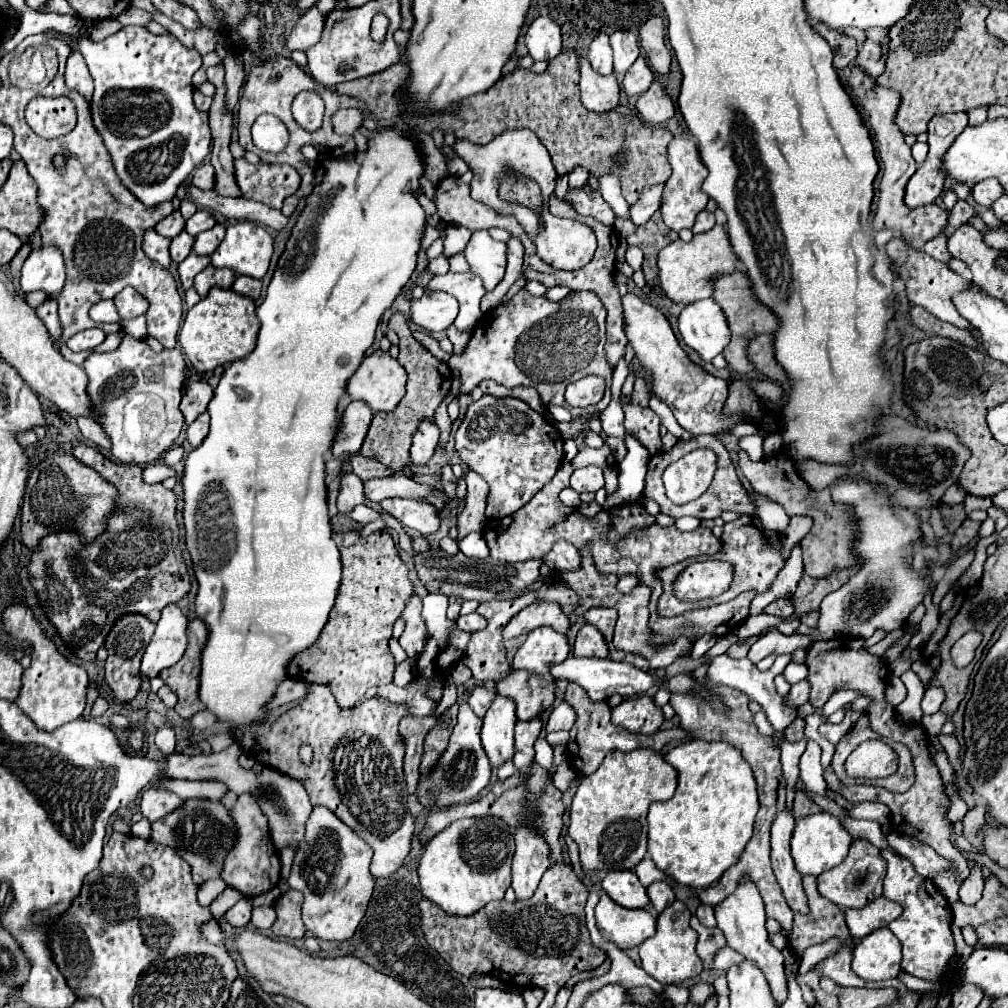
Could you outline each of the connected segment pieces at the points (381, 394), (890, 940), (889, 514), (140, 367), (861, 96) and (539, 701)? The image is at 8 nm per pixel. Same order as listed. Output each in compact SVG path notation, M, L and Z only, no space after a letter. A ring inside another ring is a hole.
M376 350L362 360L346 392L352 400L364 400L374 412L390 412L404 398L406 370L388 352Z
M876 930L862 938L854 948L852 970L868 982L896 978L900 974L900 942L888 930Z
M844 480L840 482L840 486L834 484L832 488L832 498L834 502L840 504L850 504L854 506L854 512L858 518L866 518L866 520L858 520L858 540L856 540L856 554L864 558L864 564L860 568L858 574L854 574L848 584L844 584L842 588L838 588L836 592L830 592L820 606L820 620L818 626L810 632L814 640L820 638L832 638L832 636L854 636L854 638L870 638L874 634L876 628L884 628L886 632L892 632L896 628L902 628L906 624L906 618L910 616L910 612L922 602L924 592L928 590L928 584L924 584L924 576L920 576L914 568L912 568L912 556L904 552L904 546L910 546L912 542L916 542L920 538L920 528L918 528L918 520L916 516L900 506L892 506L890 502L886 502L884 496L874 494L872 486L862 482L862 486L856 480Z
M124 338L114 352L92 354L84 362L92 414L110 438L110 454L126 464L158 460L182 430L184 416L178 408L186 382L182 352L152 352L144 338ZM170 396L170 402L164 398Z
M854 66L850 68L848 86L850 86L850 90L856 98L856 104L860 106L860 110L864 110L864 118L868 118L868 128L874 134L874 142L876 142L878 156L880 156L880 162L882 162L880 200L878 200L878 208L876 208L876 216L874 216L872 226L876 230L898 228L898 236L902 236L908 246L922 250L928 240L932 240L934 236L940 236L944 232L946 222L948 222L948 212L940 206L924 206L924 208L914 208L912 210L904 204L904 184L916 172L916 162L910 154L910 146L904 142L904 136L894 122L898 102L900 102L900 94L894 92L894 90L880 88L868 74L864 74L862 70L858 70Z
M512 670L510 676L498 680L498 692L516 700L516 716L520 720L530 720L552 706L556 684L550 674L536 676L526 670Z

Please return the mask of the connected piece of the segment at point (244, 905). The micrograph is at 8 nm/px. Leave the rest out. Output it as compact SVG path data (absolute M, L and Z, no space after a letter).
M242 898L238 904L234 904L228 912L226 912L226 922L230 926L242 928L250 922L250 914L252 914L252 902L248 898Z

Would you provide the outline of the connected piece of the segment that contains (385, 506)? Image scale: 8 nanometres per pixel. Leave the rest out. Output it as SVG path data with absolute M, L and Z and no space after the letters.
M392 498L380 502L382 510L394 516L404 528L418 530L420 534L428 536L438 530L438 508L432 506L426 500L404 500L404 498Z

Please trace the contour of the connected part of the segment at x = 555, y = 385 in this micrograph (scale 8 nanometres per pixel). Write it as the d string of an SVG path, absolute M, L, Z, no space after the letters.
M524 290L518 292L512 300L506 304L486 312L482 320L474 326L472 338L466 344L466 348L460 354L452 354L448 360L448 366L462 376L462 386L460 390L470 394L472 388L476 388L482 380L494 380L506 388L536 388L538 394L542 396L542 404L546 406L564 406L564 390L566 384L572 384L574 380L580 380L582 376L602 376L606 380L606 394L602 400L602 406L610 402L610 378L612 378L612 368L606 362L604 354L604 320L606 320L606 310L602 302L596 298L594 292L572 292L560 302L548 302L546 298L536 298L526 294Z

